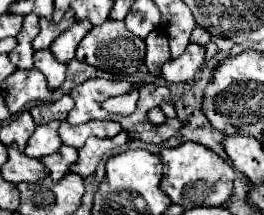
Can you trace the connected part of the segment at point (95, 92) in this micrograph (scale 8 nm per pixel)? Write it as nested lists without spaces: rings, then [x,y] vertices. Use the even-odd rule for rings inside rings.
[[[88,79],[76,85],[70,91],[70,97],[74,99],[76,105],[68,113],[68,123],[80,125],[92,119],[114,119],[114,115],[102,109],[104,99],[128,93],[132,89],[134,89],[134,83],[130,81],[106,81],[106,79]]]

